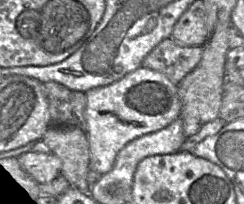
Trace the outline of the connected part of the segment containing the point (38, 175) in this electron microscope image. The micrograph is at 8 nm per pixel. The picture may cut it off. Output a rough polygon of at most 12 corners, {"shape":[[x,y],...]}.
{"shape":[[27,152],[18,158],[36,185],[62,174],[62,162],[51,152]]}

